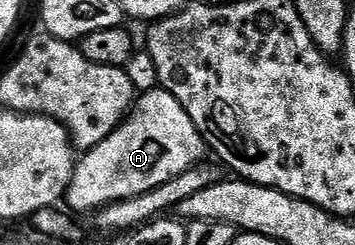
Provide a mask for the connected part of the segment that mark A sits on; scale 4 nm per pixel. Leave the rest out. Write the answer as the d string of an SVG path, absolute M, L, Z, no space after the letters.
M159 88L145 91L135 101L126 121L117 130L113 130L103 142L85 151L77 159L70 187L66 189L65 205L74 212L79 212L78 210L97 212L111 202L123 202L134 198L180 176L180 172L199 165L205 159L202 158L205 154L208 154L207 144L202 139L196 124L192 124L186 109L166 90Z

